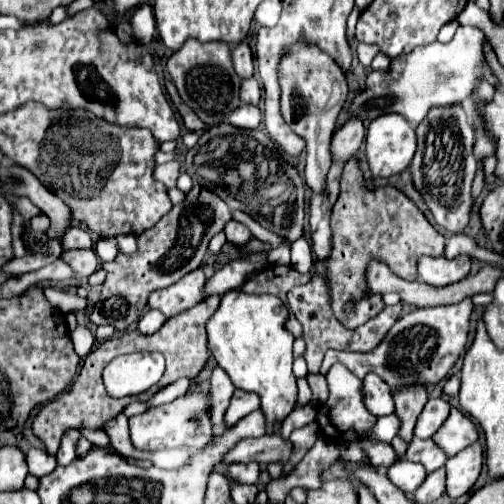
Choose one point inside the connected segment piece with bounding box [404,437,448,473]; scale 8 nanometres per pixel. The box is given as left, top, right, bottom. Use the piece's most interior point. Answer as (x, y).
(426, 452)

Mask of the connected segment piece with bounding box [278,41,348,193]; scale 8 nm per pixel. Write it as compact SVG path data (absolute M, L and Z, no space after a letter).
M304 41L288 49L288 55L280 63L278 75L282 85L282 115L286 123L290 123L292 131L306 139L306 185L314 193L326 193L326 175L332 163L332 131L348 97L346 77L334 59L330 59L318 47L308 47Z

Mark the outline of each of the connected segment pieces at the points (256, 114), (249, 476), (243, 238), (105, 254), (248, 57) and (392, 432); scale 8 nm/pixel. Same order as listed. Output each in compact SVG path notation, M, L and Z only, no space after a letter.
M240 105L230 117L230 125L234 127L240 127L240 129L256 129L260 125L260 119L262 119L262 113L258 107L254 105Z
M230 463L228 473L234 483L256 483L260 469L258 463Z
M228 221L224 227L224 233L226 233L226 239L234 245L246 245L252 237L250 229L238 221Z
M115 238L99 239L95 250L102 262L114 260L120 251Z
M238 43L232 51L232 61L234 61L234 69L236 73L246 79L254 75L254 57L252 57L252 49L246 43Z
M392 413L392 415L388 415L388 417L380 417L378 421L376 421L378 425L374 427L374 435L380 439L380 441L386 441L386 443L390 443L396 435L398 435L398 431L400 431L400 419Z

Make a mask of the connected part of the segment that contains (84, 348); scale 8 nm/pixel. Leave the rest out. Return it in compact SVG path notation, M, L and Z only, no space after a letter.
M76 327L76 331L72 331L72 343L74 343L74 349L76 349L76 353L80 355L80 357L86 357L90 351L92 351L92 347L94 347L94 335L86 329L86 327Z

